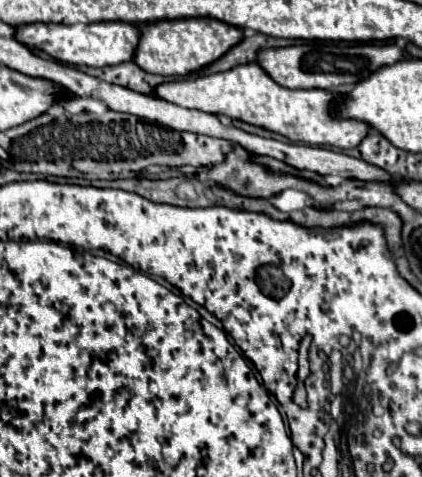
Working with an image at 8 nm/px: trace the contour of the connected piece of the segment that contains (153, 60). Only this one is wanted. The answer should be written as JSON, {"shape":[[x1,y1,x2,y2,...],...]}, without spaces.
{"shape":[[185,18,185,20,161,20,153,24,145,24,141,30,141,42,135,52,135,62,145,72,161,74,161,76,187,76,197,72,209,62,215,62,229,50,229,46,237,46,241,42,243,32,237,26,225,24,213,18]]}

